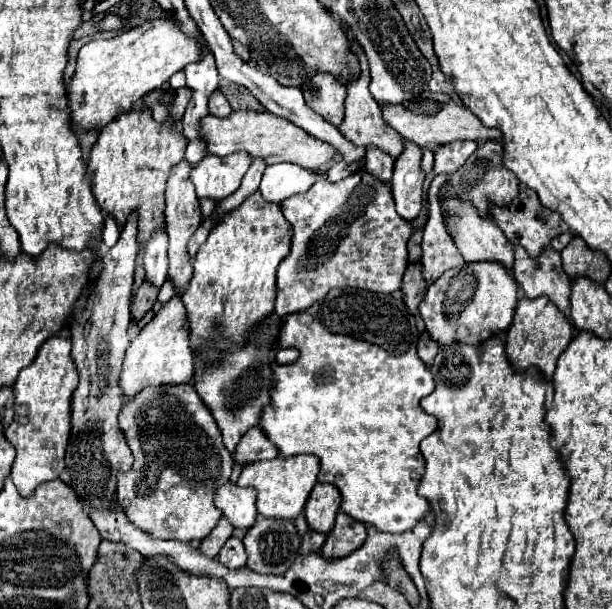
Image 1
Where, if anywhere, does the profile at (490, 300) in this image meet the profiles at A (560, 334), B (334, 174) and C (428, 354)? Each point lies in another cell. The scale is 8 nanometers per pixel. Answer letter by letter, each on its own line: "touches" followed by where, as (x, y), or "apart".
A: touches (513, 315)
B: apart
C: touches (432, 338)

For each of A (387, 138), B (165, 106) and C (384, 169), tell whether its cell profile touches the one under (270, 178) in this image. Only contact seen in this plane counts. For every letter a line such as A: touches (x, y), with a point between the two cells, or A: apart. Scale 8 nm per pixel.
A: apart
B: apart
C: apart

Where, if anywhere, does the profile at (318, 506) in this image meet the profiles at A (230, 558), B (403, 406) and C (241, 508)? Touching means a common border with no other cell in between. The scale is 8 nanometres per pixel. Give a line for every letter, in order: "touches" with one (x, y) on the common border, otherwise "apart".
A: apart
B: touches (337, 490)
C: apart

